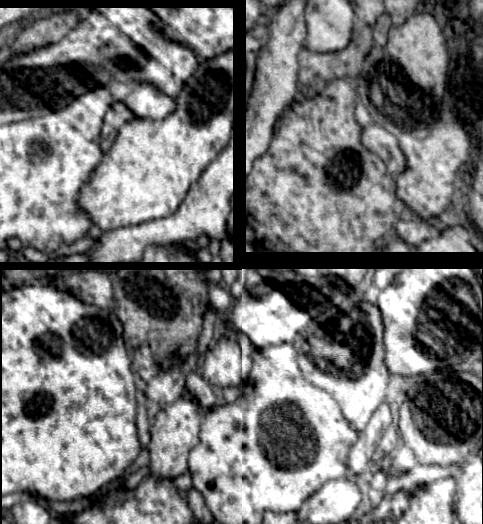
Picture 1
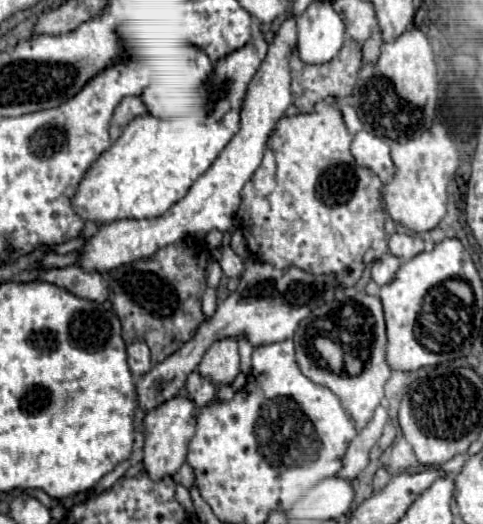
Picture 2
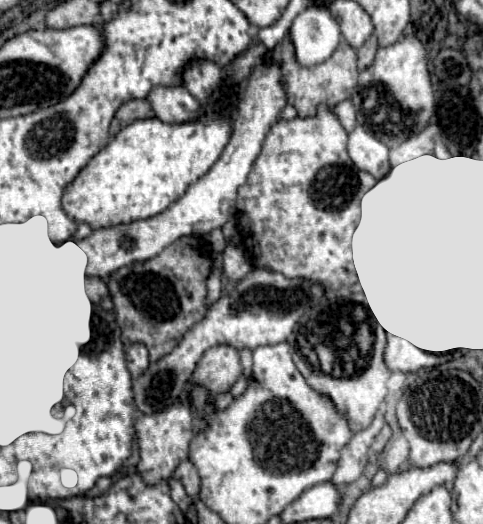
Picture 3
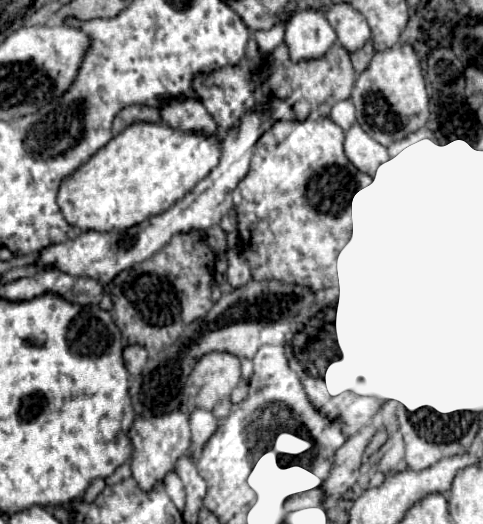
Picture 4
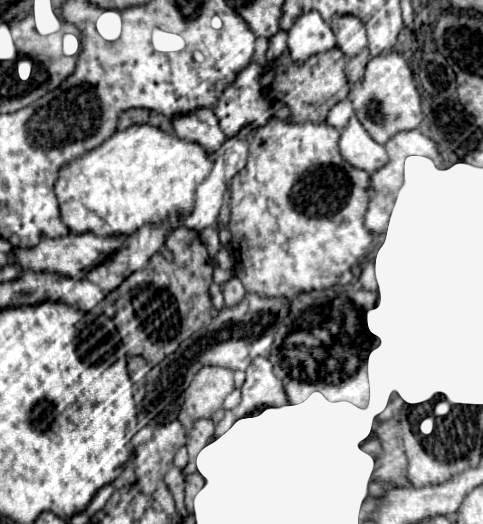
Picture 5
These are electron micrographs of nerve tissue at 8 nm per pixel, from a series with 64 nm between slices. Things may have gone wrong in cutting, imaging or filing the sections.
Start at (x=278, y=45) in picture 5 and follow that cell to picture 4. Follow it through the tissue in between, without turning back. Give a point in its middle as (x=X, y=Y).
(x=267, y=41)

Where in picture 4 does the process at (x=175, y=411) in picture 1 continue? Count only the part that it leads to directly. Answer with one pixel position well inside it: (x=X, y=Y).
(x=157, y=443)

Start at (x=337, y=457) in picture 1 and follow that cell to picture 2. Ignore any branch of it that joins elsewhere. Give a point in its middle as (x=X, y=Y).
(x=281, y=435)

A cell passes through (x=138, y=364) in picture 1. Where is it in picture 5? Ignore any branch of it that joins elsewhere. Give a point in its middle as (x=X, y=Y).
(x=138, y=369)

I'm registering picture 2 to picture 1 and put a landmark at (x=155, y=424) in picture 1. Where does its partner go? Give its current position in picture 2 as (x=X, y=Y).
(x=153, y=416)

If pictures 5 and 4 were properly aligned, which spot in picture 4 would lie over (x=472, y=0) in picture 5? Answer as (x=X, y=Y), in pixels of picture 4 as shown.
(x=481, y=0)

